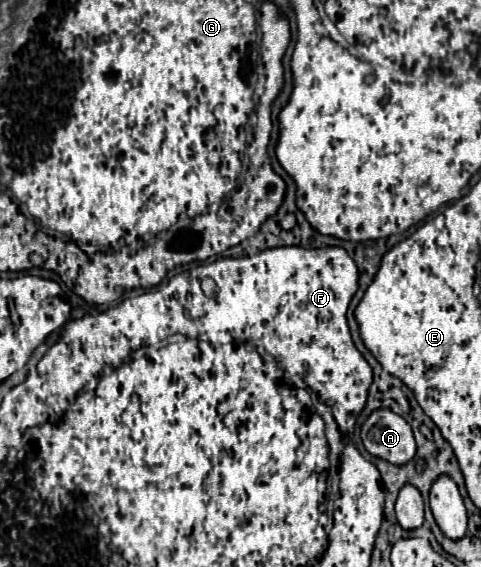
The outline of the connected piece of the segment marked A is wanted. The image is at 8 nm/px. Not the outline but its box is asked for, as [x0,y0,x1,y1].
[361,409,415,465]

